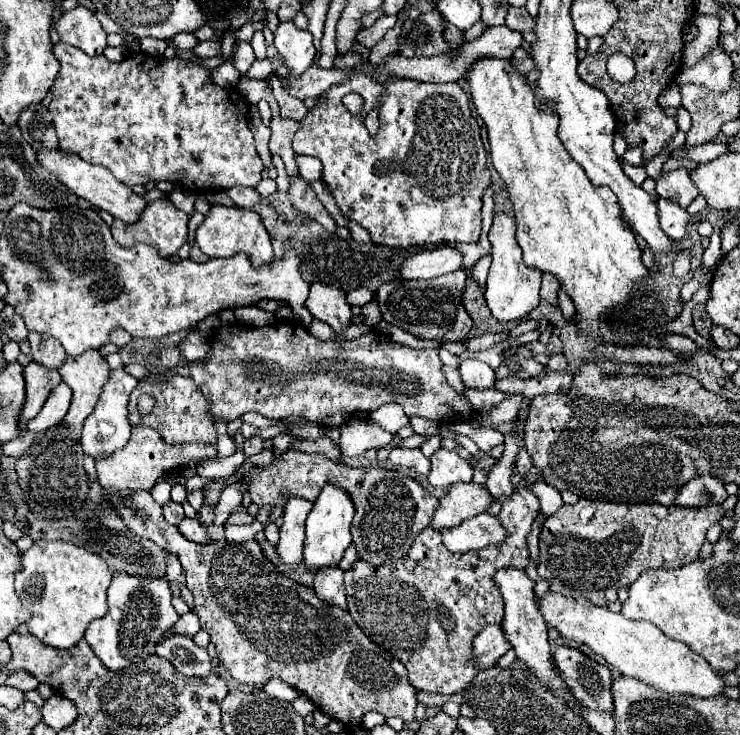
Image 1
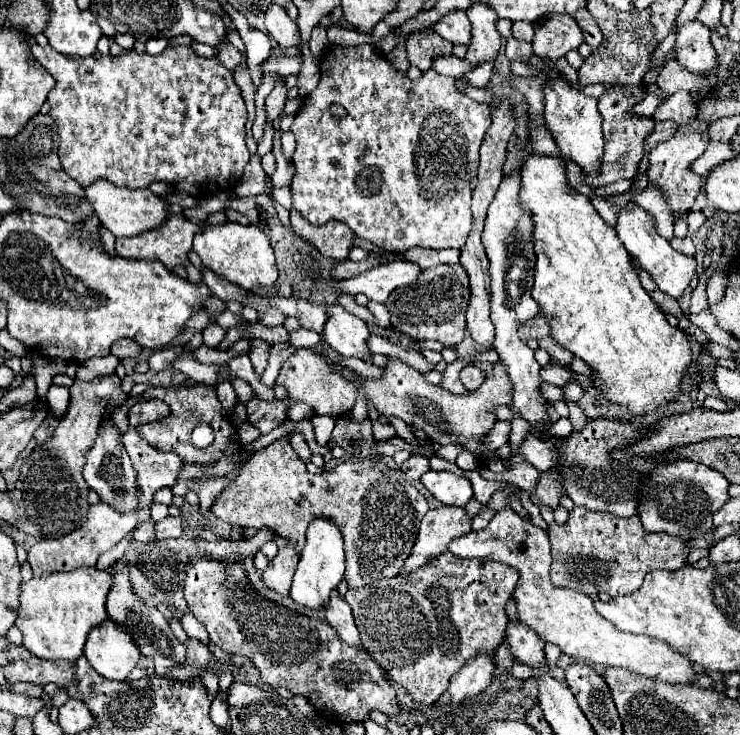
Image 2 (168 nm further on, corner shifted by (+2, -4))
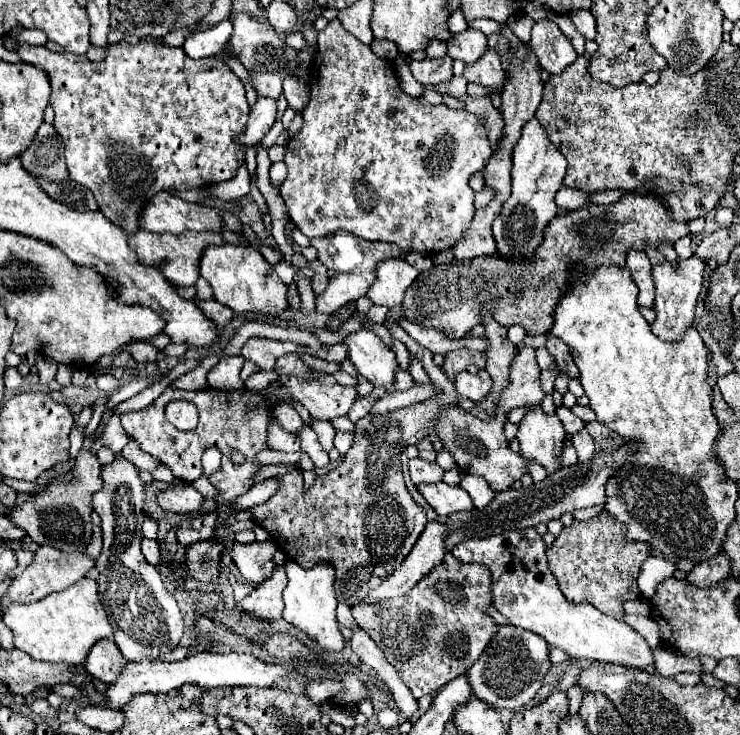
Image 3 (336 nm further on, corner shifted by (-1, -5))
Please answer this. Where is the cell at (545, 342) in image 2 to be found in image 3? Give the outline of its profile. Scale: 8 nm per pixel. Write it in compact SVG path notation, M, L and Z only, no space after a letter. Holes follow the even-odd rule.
M543 370L541 372L541 386L545 392L553 392L553 384L559 376L559 370Z

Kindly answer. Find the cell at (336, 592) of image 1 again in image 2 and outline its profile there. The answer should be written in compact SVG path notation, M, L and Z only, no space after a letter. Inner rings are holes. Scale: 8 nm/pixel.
M336 591L330 595L330 603L326 607L326 619L338 631L342 641L346 641L348 645L354 645L358 649L364 649L364 645L360 641L360 635L358 635L358 629L354 625L352 609L342 597L338 597Z

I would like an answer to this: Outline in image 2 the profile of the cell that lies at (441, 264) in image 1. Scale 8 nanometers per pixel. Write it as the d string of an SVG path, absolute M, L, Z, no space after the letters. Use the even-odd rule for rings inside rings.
M394 261L394 263L384 263L378 267L372 267L356 277L342 279L338 283L340 293L348 295L366 295L372 301L386 303L388 295L402 285L412 283L420 275L420 267L410 261Z

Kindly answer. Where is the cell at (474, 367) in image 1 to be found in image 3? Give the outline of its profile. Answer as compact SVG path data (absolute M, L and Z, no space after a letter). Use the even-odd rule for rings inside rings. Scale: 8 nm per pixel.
M463 370L463 372L459 372L457 378L455 378L455 388L457 388L457 392L459 392L461 396L473 400L473 402L483 400L483 398L491 392L491 384L493 384L493 380L491 380L491 376L489 376L487 370L481 370L481 372L477 372L477 374L471 374L471 372Z

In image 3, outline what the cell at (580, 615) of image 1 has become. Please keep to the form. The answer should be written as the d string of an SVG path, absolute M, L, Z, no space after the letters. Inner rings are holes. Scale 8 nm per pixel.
M523 528L523 530L509 530L499 536L489 536L489 538L477 538L477 540L465 540L457 544L451 554L461 560L461 562L479 562L485 564L493 572L493 606L513 624L525 630L531 630L545 638L549 648L561 648L567 652L569 658L581 658L581 660L597 660L597 662L613 662L613 664L623 664L623 666L633 666L639 670L653 670L655 668L655 658L651 652L651 646L647 640L635 632L629 624L603 614L597 610L593 604L575 604L569 602L563 592L559 590L559 584L549 570L547 562L547 544L543 542L541 534L535 528Z

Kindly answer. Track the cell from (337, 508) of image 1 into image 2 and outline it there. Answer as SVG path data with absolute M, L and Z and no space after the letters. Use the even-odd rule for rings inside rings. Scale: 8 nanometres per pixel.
M314 519L306 531L306 547L302 551L302 557L298 561L290 597L294 603L304 605L308 609L322 609L330 601L330 593L338 587L338 583L344 577L344 549L342 549L342 535L338 533L338 527L328 519Z

